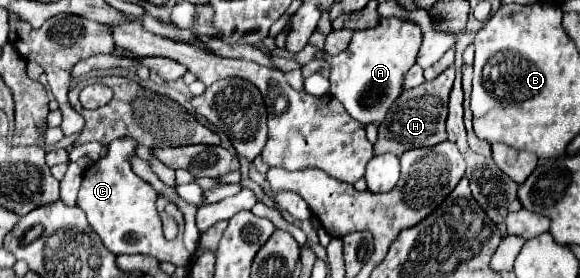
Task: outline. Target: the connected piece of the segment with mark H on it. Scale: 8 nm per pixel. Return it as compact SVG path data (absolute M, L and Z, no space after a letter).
M448 67L444 73L440 73L434 81L424 81L418 87L406 89L396 105L392 107L392 113L388 113L388 121L378 127L378 141L374 145L374 153L394 153L402 155L404 151L416 149L416 147L432 147L440 141L446 141L446 117L448 117L448 97L454 83L454 67Z

